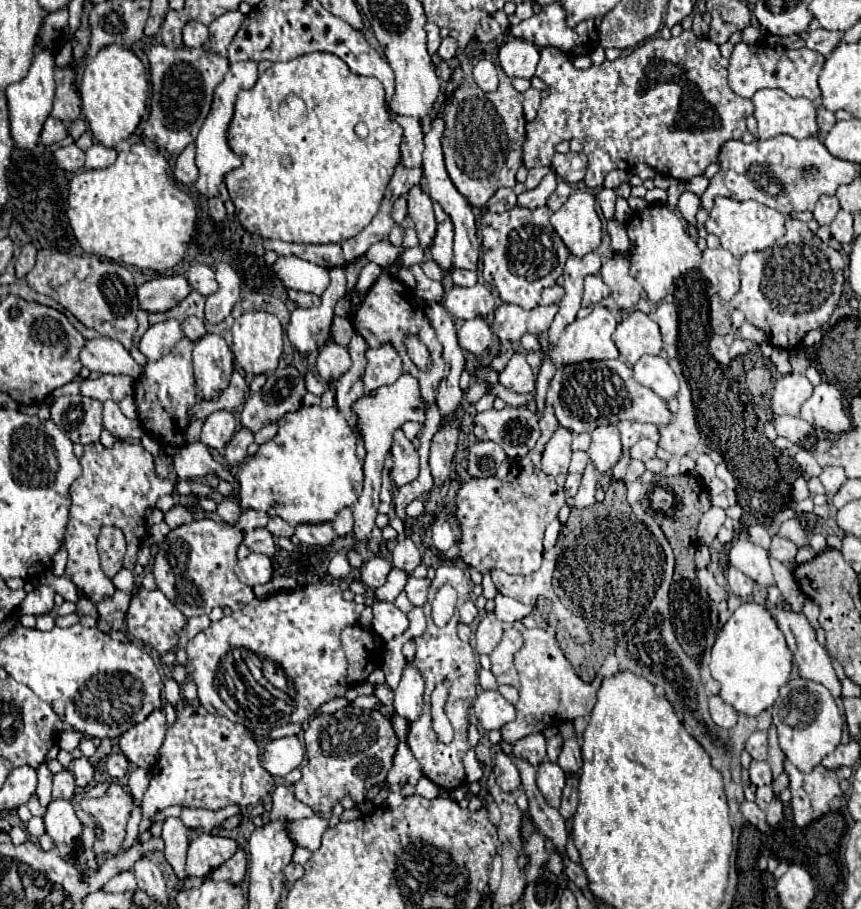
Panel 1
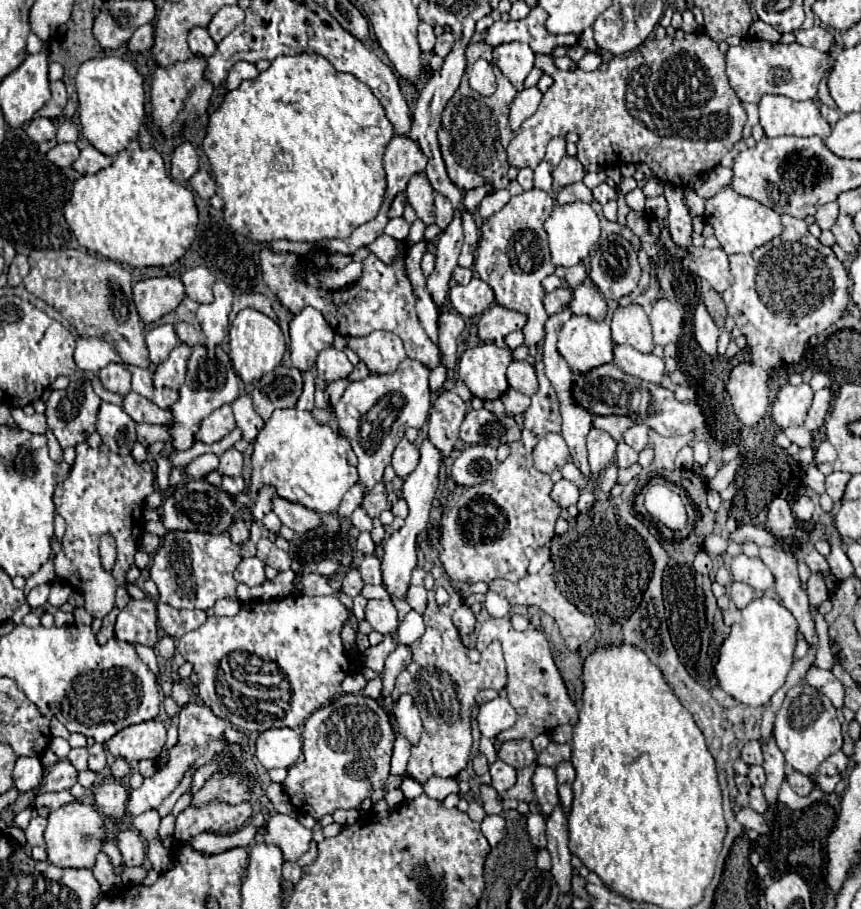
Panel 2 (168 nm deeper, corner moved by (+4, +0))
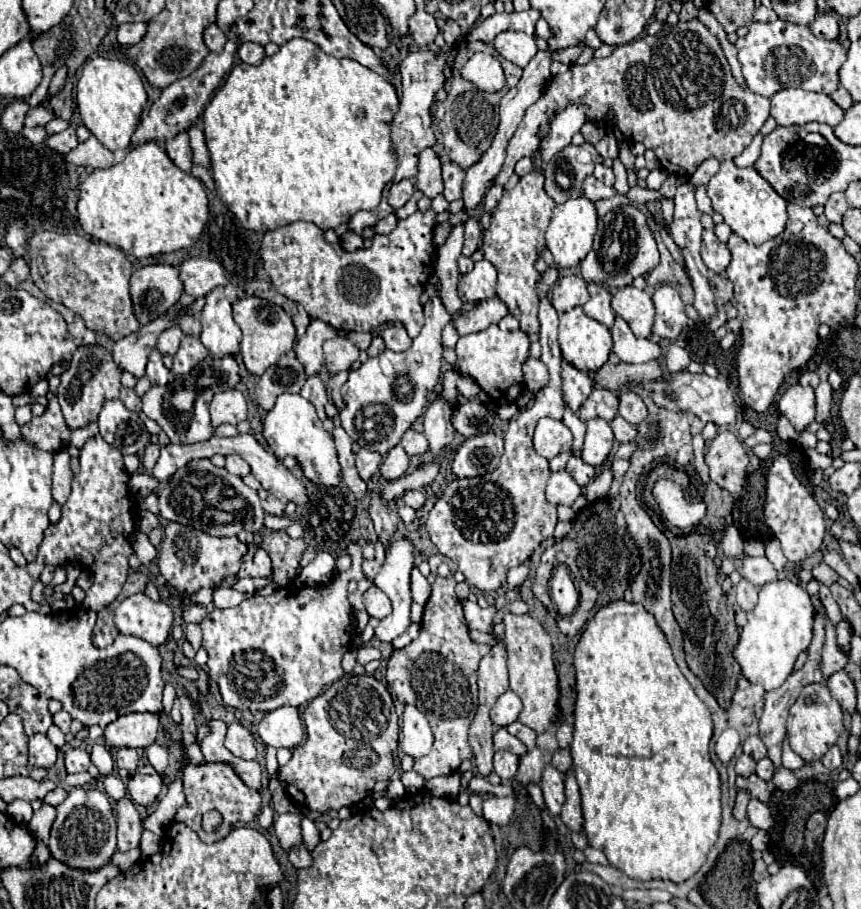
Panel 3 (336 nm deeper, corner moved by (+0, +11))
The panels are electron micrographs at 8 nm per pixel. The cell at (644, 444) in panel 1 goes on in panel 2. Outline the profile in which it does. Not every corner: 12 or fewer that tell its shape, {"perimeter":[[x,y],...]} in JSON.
{"perimeter":[[632,426],[624,440],[636,452],[648,446],[648,426]]}

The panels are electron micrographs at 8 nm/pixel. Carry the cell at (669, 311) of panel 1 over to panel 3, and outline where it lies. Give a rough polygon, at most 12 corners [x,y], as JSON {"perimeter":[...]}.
{"perimeter":[[660,285],[652,333],[676,339],[688,321],[680,293]]}

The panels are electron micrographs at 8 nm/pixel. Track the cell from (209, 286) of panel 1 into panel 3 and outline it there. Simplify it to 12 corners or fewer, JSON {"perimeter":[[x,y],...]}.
{"perimeter":[[192,257],[180,265],[180,281],[190,297],[206,297],[226,285],[224,269]]}

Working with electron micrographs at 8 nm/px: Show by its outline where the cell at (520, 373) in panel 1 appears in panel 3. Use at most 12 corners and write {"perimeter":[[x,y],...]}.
{"perimeter":[[540,359],[524,363],[524,381],[530,391],[548,385],[548,369]]}

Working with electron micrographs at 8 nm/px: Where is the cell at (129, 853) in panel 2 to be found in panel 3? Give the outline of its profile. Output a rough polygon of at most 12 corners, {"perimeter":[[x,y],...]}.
{"perimeter":[[128,797],[116,801],[118,851],[140,845],[142,819]]}

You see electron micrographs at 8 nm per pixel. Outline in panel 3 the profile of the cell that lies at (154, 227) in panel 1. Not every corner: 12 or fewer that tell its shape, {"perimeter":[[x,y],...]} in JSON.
{"perimeter":[[154,141],[80,183],[82,229],[136,259],[192,247],[204,185]]}

